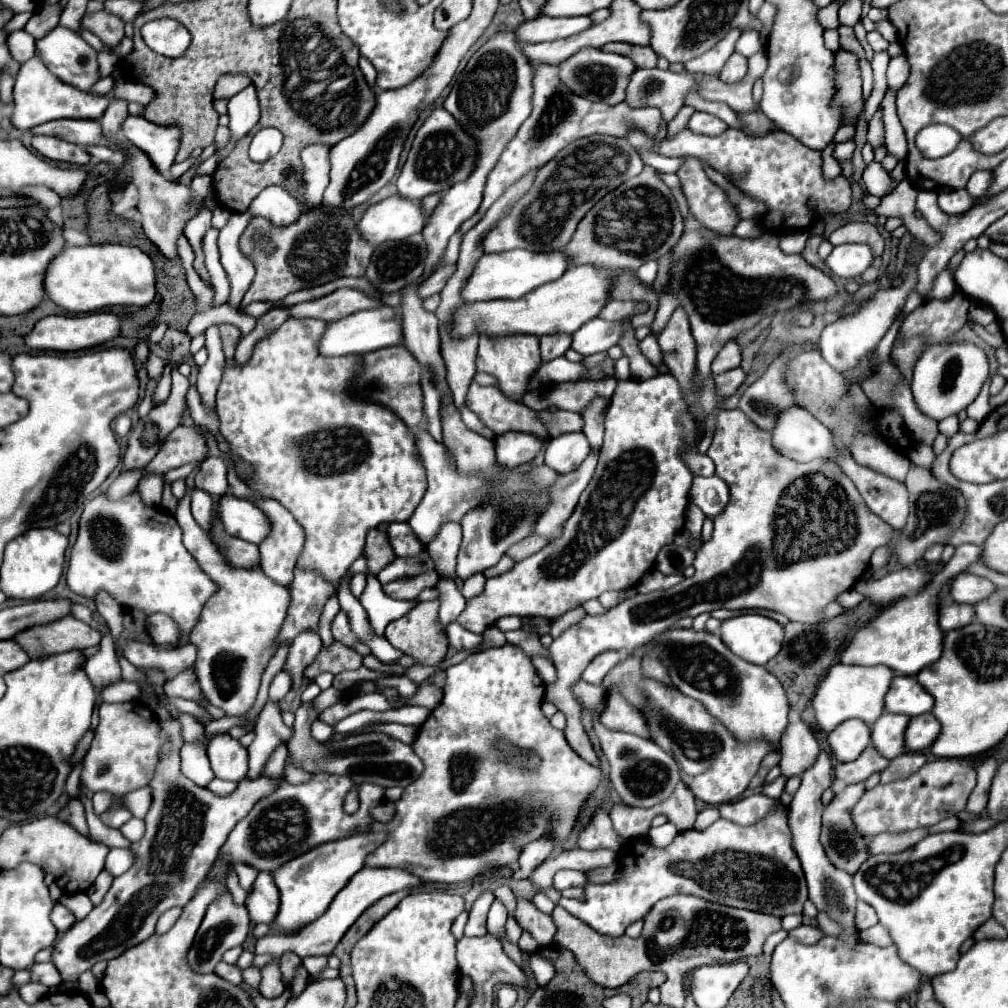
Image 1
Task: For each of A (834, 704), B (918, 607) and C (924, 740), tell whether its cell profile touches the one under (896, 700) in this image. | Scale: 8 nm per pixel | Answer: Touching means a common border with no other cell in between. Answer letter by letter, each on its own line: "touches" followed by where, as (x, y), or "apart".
A: touches (885, 693)
B: touches (904, 675)
C: touches (920, 714)

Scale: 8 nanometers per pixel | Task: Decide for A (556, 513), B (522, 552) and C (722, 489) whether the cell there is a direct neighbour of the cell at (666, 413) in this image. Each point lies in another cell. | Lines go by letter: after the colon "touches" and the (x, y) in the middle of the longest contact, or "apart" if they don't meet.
A: touches (578, 498)
B: touches (533, 553)
C: touches (690, 488)

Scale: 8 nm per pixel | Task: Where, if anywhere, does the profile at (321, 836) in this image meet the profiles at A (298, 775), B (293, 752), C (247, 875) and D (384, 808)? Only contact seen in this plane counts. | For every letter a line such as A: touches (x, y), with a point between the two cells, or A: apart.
A: touches (297, 783)
B: touches (336, 774)
C: touches (246, 864)
D: touches (371, 808)

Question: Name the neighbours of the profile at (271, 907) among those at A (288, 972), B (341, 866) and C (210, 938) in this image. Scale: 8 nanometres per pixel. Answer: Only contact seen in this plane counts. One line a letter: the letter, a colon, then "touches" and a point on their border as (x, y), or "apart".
A: apart
B: touches (279, 896)
C: touches (248, 914)

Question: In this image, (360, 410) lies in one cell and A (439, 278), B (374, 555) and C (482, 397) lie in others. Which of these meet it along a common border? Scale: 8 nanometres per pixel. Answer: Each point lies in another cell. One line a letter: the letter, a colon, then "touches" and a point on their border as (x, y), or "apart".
A: apart
B: touches (365, 538)
C: apart

